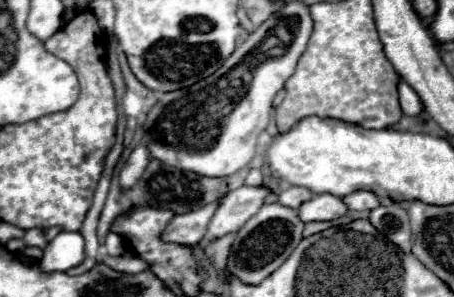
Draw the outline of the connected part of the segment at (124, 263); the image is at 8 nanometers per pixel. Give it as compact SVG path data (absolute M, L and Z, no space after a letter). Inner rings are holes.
M137 255L109 257L109 259L105 259L105 263L107 263L109 267L113 267L115 271L121 271L121 273L139 273L139 271L145 271L145 269L151 267L147 261L139 259Z

